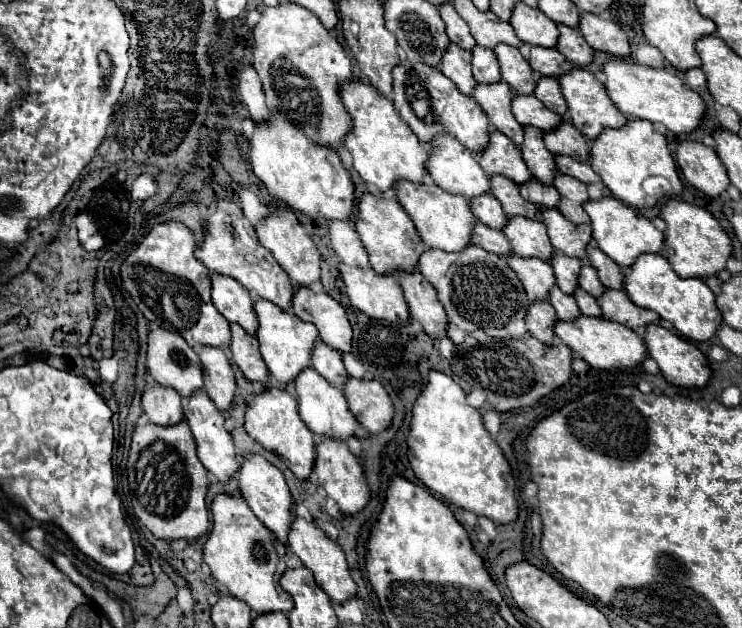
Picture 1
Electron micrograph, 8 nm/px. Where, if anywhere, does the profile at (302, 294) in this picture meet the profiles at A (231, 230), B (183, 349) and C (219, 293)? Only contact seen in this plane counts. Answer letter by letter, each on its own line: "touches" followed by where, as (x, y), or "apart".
A: touches (292, 299)
B: apart
C: apart

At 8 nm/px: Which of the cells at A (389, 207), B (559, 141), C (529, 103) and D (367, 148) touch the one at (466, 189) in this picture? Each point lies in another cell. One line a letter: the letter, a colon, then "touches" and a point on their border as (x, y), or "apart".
A: apart
B: apart
C: apart
D: touches (425, 165)

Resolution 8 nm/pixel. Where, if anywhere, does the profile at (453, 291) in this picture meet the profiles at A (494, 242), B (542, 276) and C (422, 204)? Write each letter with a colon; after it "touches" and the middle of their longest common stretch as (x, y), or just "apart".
A: touches (488, 250)
B: touches (519, 279)
C: touches (448, 251)

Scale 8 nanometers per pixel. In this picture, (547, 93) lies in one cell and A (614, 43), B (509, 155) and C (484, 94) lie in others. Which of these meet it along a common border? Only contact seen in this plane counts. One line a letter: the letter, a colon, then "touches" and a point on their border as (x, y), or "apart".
A: apart
B: apart
C: apart

